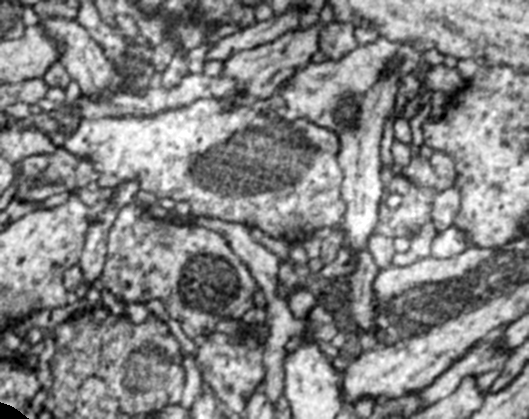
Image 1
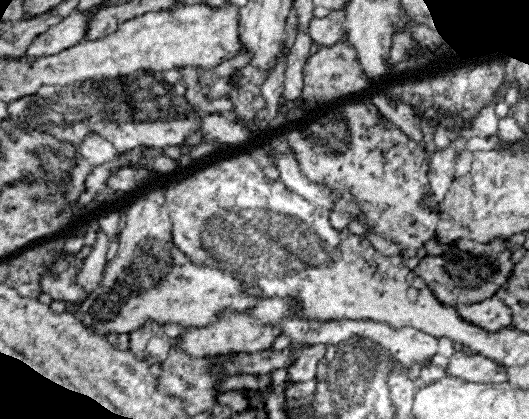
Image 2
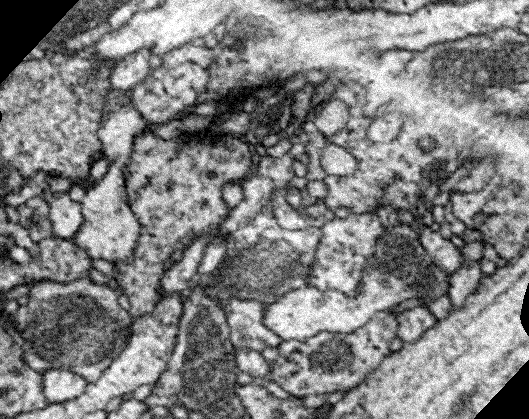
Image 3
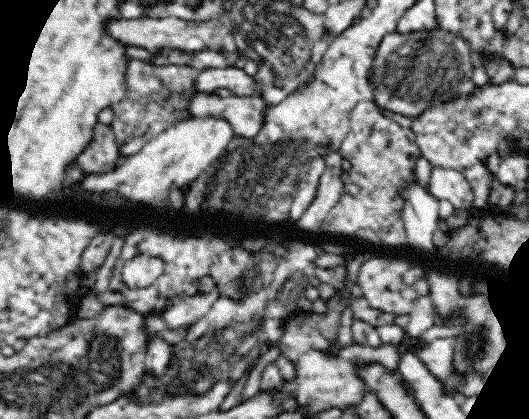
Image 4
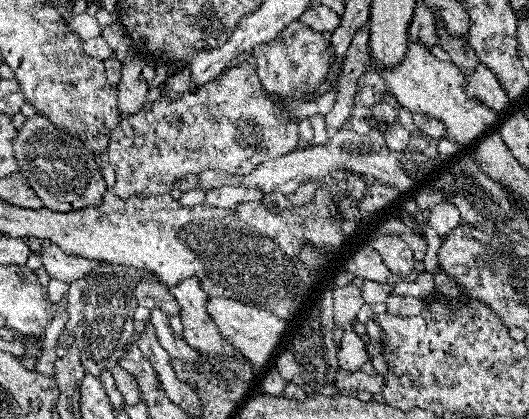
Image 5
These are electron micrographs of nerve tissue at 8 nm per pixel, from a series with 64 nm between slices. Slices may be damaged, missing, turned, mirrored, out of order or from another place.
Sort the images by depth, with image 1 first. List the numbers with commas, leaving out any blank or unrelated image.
1, 2, 5, 4, 3

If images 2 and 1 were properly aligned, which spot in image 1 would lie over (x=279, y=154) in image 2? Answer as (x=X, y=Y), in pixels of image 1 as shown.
(x=250, y=251)

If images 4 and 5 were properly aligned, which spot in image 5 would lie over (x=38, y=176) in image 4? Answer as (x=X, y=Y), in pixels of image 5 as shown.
(x=313, y=418)

